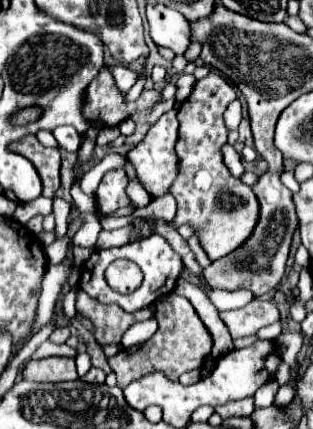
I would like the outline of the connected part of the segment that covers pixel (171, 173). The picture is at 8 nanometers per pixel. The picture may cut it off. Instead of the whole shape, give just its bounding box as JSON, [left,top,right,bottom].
[127,110,177,196]

